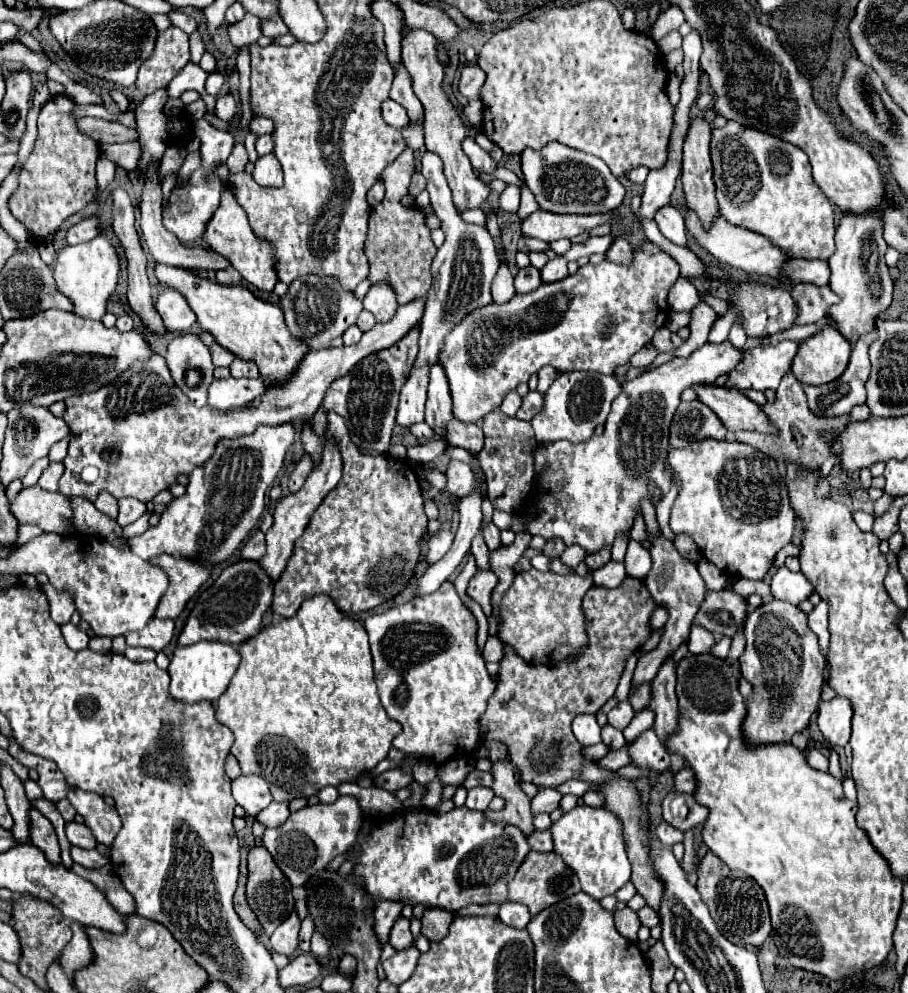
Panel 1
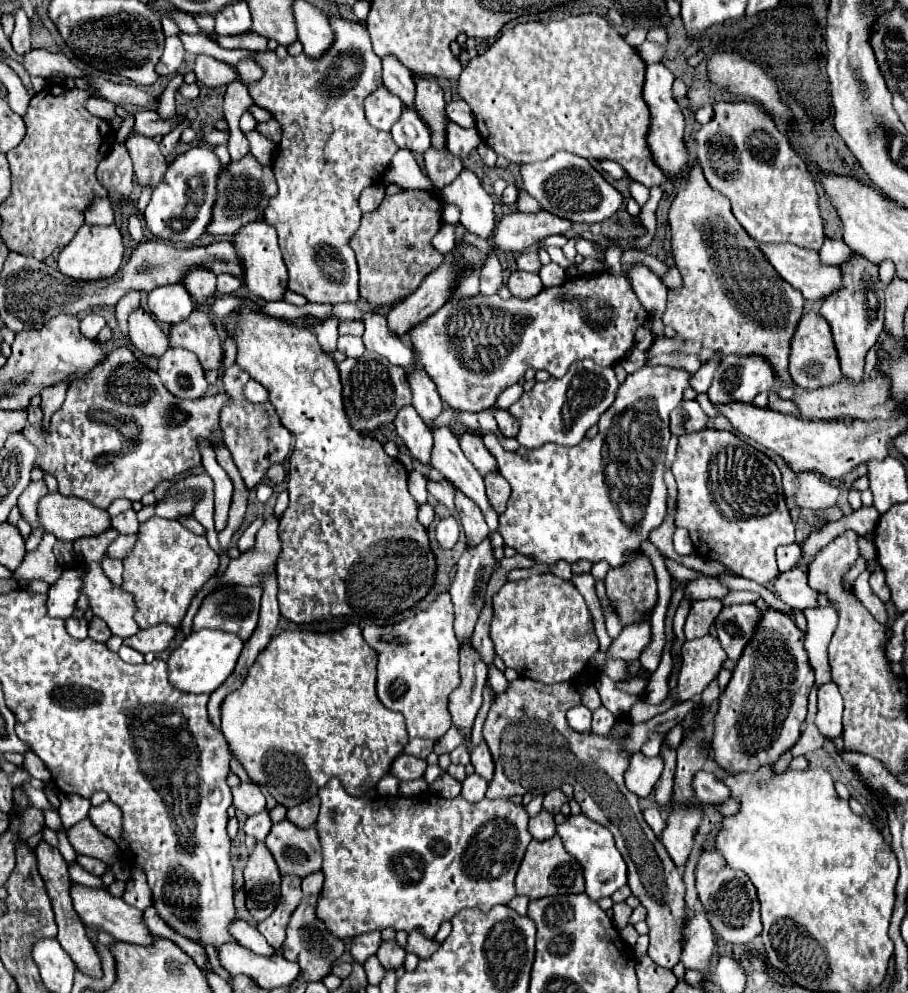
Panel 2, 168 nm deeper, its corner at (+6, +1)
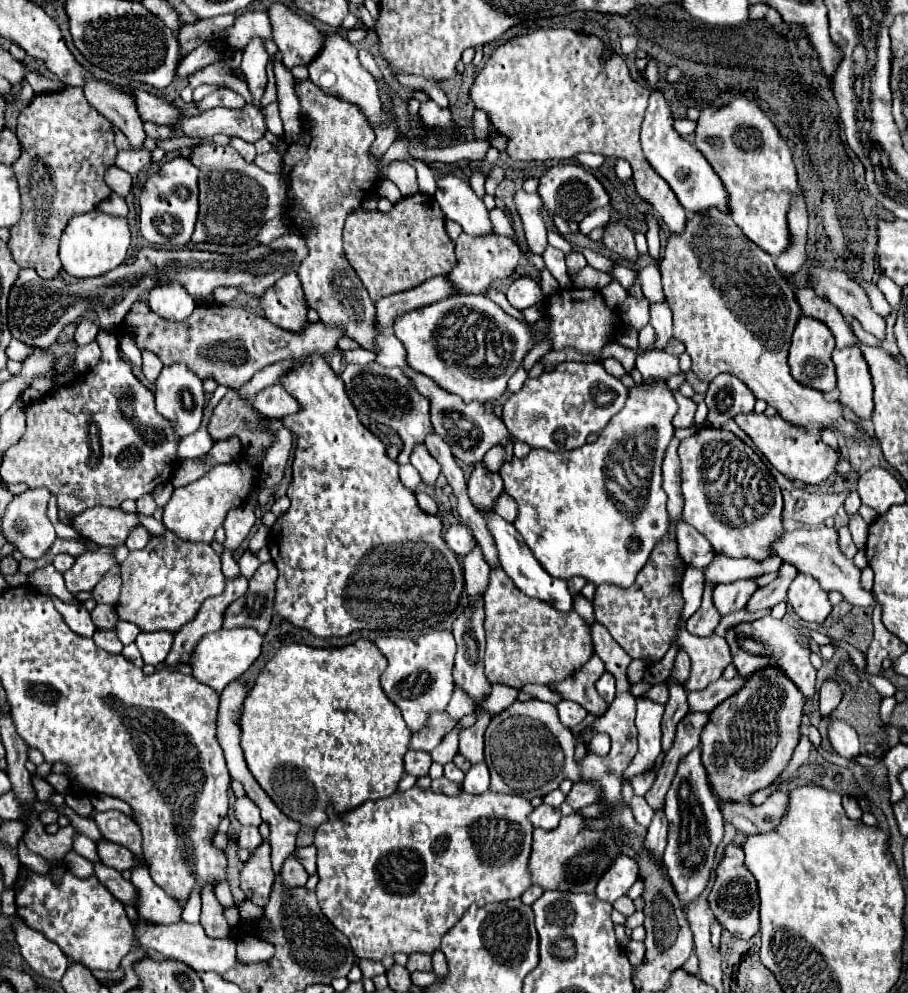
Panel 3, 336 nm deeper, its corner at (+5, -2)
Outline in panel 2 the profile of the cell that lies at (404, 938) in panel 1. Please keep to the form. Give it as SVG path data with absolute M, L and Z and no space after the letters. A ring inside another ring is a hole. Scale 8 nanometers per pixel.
M385 941L385 943L381 943L377 957L385 969L397 971L405 963L405 949L401 949L395 941Z

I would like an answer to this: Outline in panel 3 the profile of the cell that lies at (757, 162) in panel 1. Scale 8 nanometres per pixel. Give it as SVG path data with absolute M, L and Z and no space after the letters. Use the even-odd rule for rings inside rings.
M736 98L734 102L722 108L704 108L700 112L696 128L696 148L704 154L704 158L710 162L710 166L722 180L724 190L728 194L730 216L740 226L740 230L768 254L784 254L792 244L788 228L788 210L792 206L794 196L800 196L800 184L792 152L776 130L776 126L772 124L772 120L748 98Z

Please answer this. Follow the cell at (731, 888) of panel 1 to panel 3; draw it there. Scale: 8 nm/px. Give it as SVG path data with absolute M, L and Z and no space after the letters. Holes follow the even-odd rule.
M726 846L724 856L716 868L716 878L712 892L708 896L710 908L714 912L714 918L720 922L724 930L734 934L736 938L750 940L760 932L760 918L758 918L758 890L756 890L756 880L744 866L744 852L740 846Z

